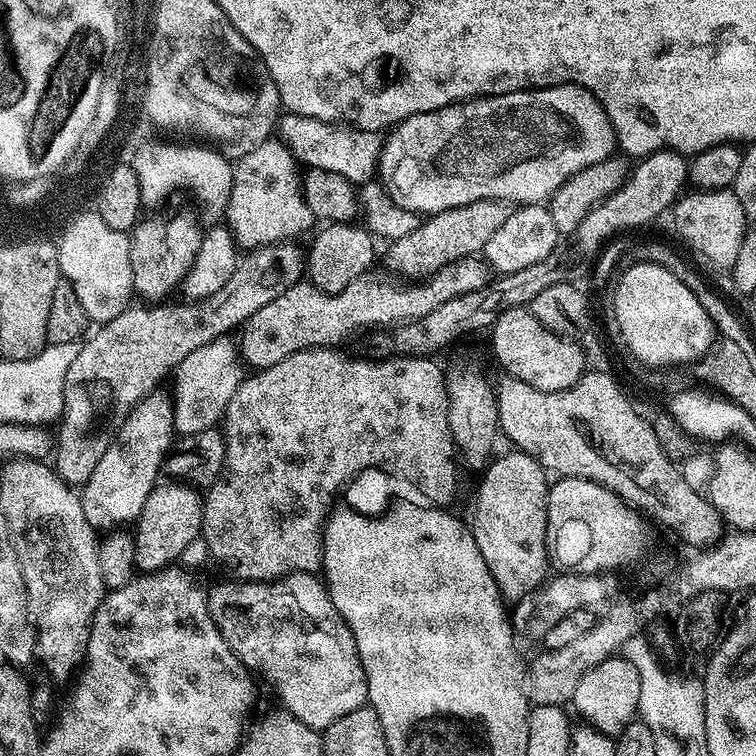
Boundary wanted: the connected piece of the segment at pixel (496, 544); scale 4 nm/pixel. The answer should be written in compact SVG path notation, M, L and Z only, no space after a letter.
M511 450L500 456L484 472L480 485L476 488L476 505L472 508L470 527L474 534L474 542L478 542L478 550L482 550L482 558L486 566L490 566L490 574L494 574L494 582L505 601L524 600L540 591L549 579L548 560L550 564L550 545L548 543L548 490L549 473L535 456L527 456L525 452Z

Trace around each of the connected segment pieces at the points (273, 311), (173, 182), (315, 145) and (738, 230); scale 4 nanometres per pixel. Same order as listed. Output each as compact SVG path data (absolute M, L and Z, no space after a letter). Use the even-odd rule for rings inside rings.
M475 254L463 256L446 266L442 266L442 270L438 270L426 280L412 282L404 286L408 288L399 288L396 284L383 284L382 281L375 280L372 274L360 276L354 282L350 282L350 286L346 286L346 290L342 290L338 294L326 294L315 288L311 282L295 284L290 286L290 290L278 294L278 298L274 298L274 302L266 302L266 306L262 306L262 310L258 310L251 318L244 321L239 329L239 332L241 331L240 336L238 335L238 347L243 363L252 370L269 368L278 362L282 362L282 358L286 358L290 354L303 352L305 348L340 346L340 343L355 328L366 324L395 326L409 320L421 320L423 316L430 314L435 308L442 306L442 302L450 302L450 298L458 298L462 294L470 294L471 292L485 291L489 287L488 279L491 276L494 276L494 272L489 261L483 255Z
M156 140L153 144L140 144L130 159L132 168L141 185L147 186L146 200L156 204L160 196L168 196L179 188L189 188L192 196L204 207L208 216L225 215L228 199L232 193L233 161L227 160L212 148L199 148L196 144L163 144ZM148 184L152 184L148 188ZM149 192L149 196L148 196Z
M284 114L279 117L278 132L297 161L304 163L305 160L308 168L342 174L356 186L369 183L377 175L382 151L380 132L371 132L355 128L353 124L342 124L331 120L311 120L308 116L295 114Z
M723 188L713 192L689 191L677 199L674 207L671 209L670 216L676 219L676 232L709 264L712 268L724 274L731 273L732 267L738 262L738 254L742 254L742 242L744 235L748 233L750 227L742 202L738 202L735 191Z

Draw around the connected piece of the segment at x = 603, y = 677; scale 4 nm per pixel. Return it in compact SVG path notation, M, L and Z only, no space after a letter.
M617 654L607 660L597 660L595 665L578 677L570 704L571 707L576 707L576 712L584 719L581 721L585 725L603 732L605 736L615 738L637 719L641 692L638 670L623 655Z

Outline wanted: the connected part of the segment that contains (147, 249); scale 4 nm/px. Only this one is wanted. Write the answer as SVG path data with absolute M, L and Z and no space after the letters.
M172 216L169 220L148 220L137 223L130 233L130 270L132 291L144 302L164 302L172 291L184 283L200 249L202 228L188 216Z

